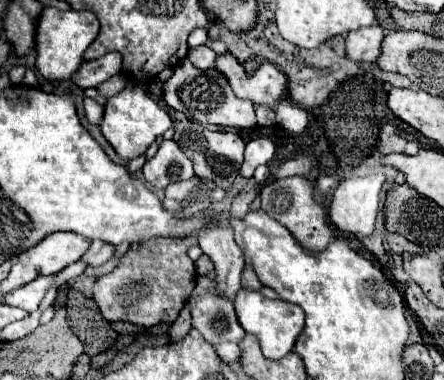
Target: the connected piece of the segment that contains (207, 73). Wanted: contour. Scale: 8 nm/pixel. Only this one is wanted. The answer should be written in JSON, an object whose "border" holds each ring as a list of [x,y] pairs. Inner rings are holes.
{"border":[[[184,58],[180,64],[176,64],[172,78],[168,82],[164,82],[164,98],[174,110],[178,110],[198,122],[204,122],[204,124],[216,124],[216,126],[226,126],[226,128],[234,128],[234,130],[248,130],[248,128],[256,126],[254,104],[250,100],[236,98],[232,94],[228,80],[216,68],[200,70],[200,68],[192,66],[188,62],[188,58]]]}

